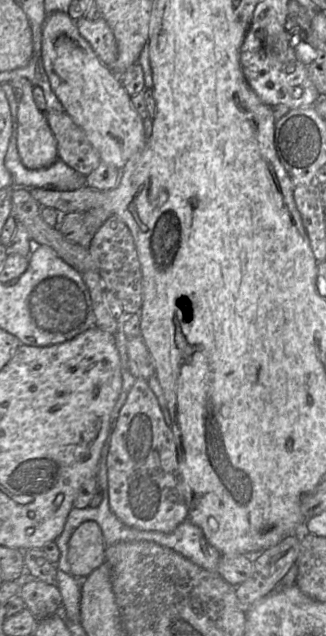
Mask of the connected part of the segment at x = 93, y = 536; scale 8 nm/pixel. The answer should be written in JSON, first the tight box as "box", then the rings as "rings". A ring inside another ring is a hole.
{"box":[68,521,105,578],"rings":[[[94,521],[82,523],[73,533],[68,551],[71,575],[86,578],[105,562],[105,543],[99,525]]]}

